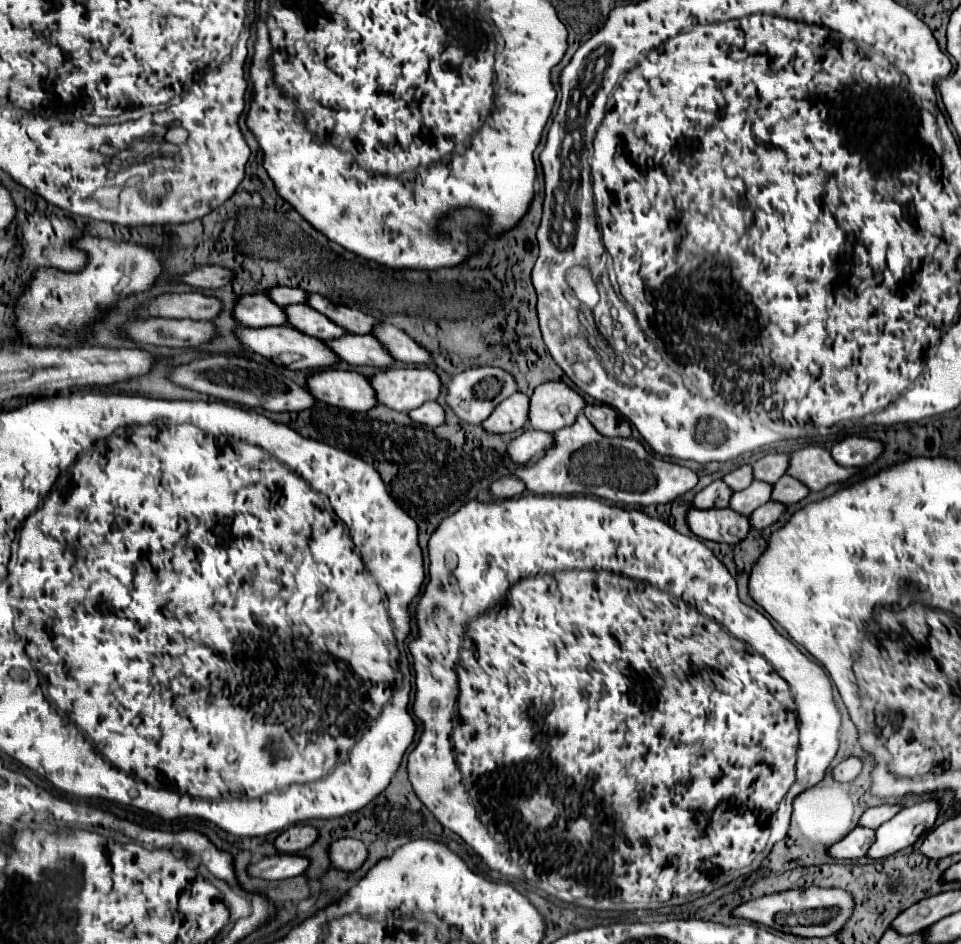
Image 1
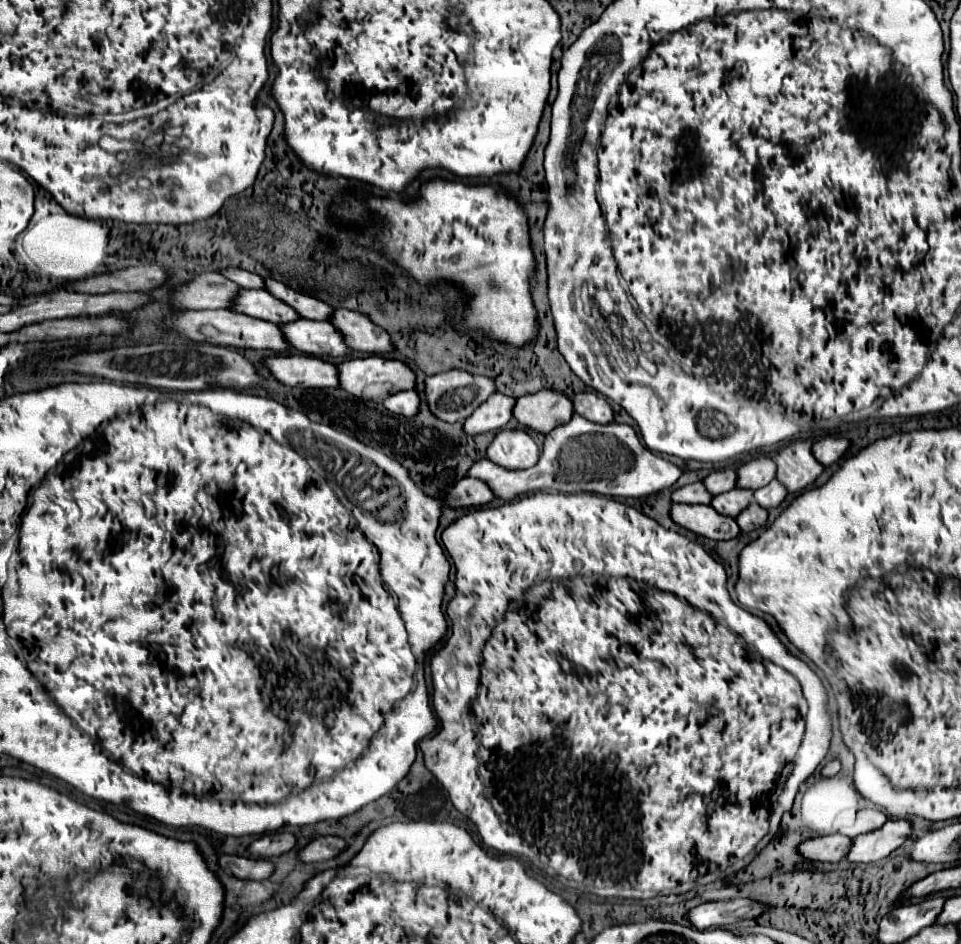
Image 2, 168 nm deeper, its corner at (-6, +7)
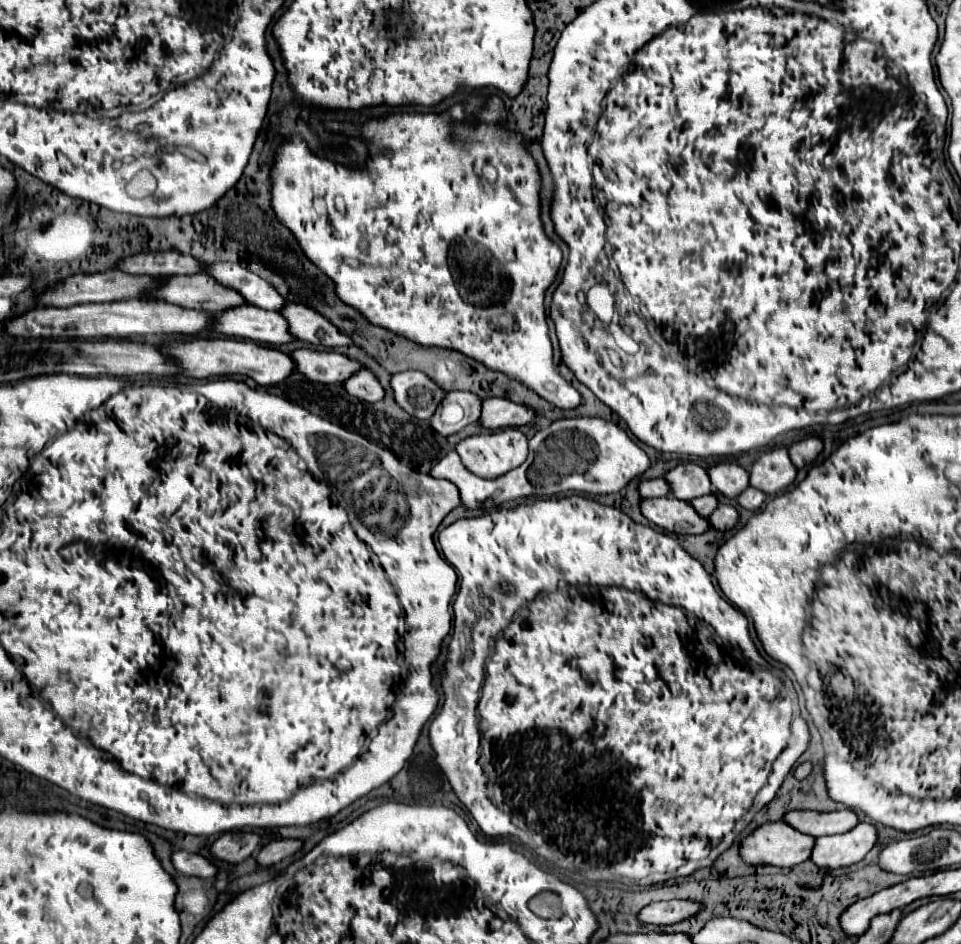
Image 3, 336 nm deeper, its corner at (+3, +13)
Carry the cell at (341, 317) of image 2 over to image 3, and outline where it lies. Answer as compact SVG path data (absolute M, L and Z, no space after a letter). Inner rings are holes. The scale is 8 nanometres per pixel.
M292 301L282 311L282 315L288 319L294 335L300 341L308 341L312 345L322 345L322 347L340 347L354 343L350 335L340 331L328 317L324 317L306 303Z

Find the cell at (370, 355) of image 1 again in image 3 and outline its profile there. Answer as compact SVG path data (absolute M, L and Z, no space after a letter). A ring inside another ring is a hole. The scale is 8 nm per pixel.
M236 307L216 315L216 327L212 329L226 337L242 337L260 343L292 343L296 337L290 333L290 325L278 311L264 311L260 307Z

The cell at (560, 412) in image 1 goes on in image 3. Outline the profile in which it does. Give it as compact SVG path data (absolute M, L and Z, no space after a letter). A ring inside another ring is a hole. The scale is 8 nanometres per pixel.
M492 397L484 399L484 415L480 423L488 429L500 427L522 427L536 419L536 411L530 405L514 403L506 397Z

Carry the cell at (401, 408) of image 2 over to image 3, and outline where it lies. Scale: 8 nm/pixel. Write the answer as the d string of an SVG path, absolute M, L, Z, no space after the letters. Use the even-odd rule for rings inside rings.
M362 369L358 371L352 379L348 379L344 383L344 389L352 395L352 397L358 397L360 401L368 401L368 403L378 403L384 399L386 391L384 387L380 385L378 377L368 371L368 369Z

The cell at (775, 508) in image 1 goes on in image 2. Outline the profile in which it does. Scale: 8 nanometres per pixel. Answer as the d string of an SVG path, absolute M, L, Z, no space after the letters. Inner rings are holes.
M753 503L753 505L749 505L747 509L743 509L743 513L739 513L739 515L735 517L735 521L737 521L739 529L741 529L743 533L747 533L747 531L753 531L753 529L759 529L759 527L765 525L765 521L767 521L767 511L765 511L763 507L759 507L757 503Z

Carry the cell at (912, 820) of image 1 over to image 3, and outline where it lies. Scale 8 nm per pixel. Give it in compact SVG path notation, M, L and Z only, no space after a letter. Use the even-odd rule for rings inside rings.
M860 823L848 833L832 837L816 837L812 861L818 867L848 867L866 857L878 843L878 831L872 823Z

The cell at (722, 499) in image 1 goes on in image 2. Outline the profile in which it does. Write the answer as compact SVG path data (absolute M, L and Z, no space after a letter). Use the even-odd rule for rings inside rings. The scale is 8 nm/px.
M697 481L697 483L685 485L685 487L677 489L677 491L673 491L671 501L673 503L709 503L711 495L705 489L705 485L701 481Z

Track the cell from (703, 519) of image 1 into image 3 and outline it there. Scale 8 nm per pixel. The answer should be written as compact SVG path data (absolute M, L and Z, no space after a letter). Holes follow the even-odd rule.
M676 497L642 499L640 509L648 521L672 533L700 535L710 529L710 521L698 515L696 509L690 505L690 501L682 501Z

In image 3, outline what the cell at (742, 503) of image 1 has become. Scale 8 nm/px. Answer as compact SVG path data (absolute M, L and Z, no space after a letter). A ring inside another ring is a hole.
M708 493L708 495L702 495L702 497L696 497L690 501L692 507L702 515L702 517L710 517L712 511L718 507L718 497L714 493Z

